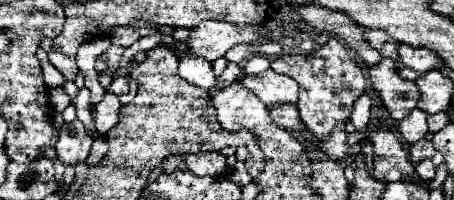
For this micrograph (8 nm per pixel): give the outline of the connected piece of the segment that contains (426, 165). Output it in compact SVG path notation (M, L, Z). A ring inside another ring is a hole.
M424 159L420 161L420 165L416 165L416 173L420 177L426 177L426 179L434 179L434 173L436 173L436 165L430 161L430 159Z

